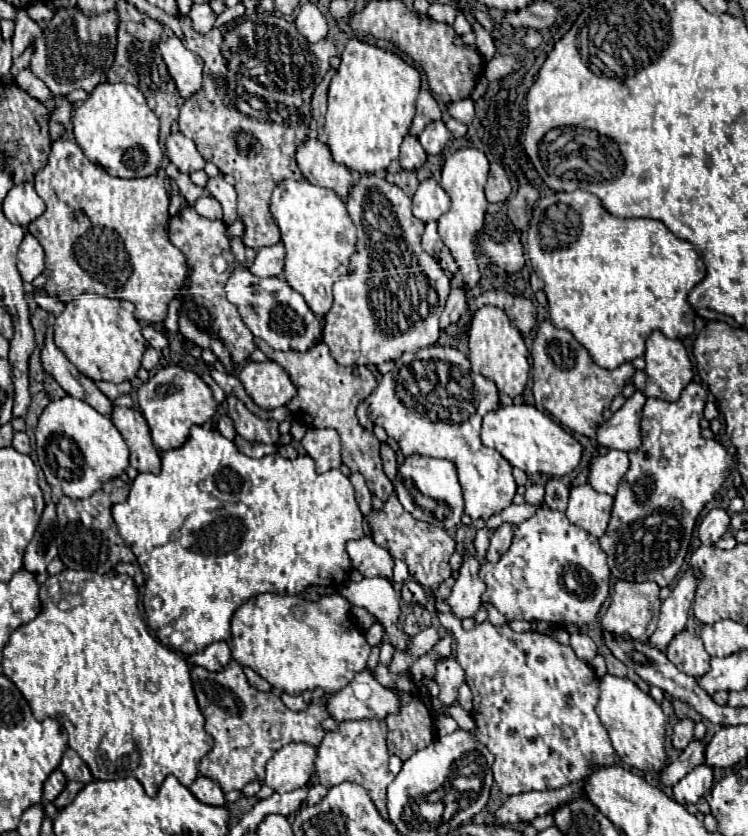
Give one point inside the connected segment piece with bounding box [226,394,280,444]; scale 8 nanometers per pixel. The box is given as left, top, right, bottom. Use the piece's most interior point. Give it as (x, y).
(249, 426)

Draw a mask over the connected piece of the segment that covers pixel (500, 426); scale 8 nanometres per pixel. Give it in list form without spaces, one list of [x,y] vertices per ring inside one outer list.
[[[500,404],[496,410],[488,412],[482,420],[482,444],[500,452],[514,468],[526,474],[548,474],[552,478],[570,474],[582,456],[582,446],[564,428],[560,428],[548,414],[536,410],[528,404]]]

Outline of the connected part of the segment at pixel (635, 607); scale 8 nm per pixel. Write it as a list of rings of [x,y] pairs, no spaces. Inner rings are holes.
[[[618,580],[614,584],[612,602],[610,602],[606,614],[602,616],[602,628],[616,636],[626,636],[626,638],[632,638],[638,642],[648,642],[658,626],[658,612],[660,612],[658,594],[660,594],[660,586],[656,582]]]

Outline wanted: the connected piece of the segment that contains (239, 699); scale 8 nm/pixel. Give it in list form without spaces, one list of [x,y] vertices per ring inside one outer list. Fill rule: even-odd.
[[[232,660],[222,672],[208,672],[192,666],[192,684],[200,710],[204,710],[206,732],[214,738],[214,748],[202,758],[200,774],[214,780],[222,792],[242,790],[242,786],[264,780],[264,766],[276,750],[290,742],[316,744],[325,735],[322,720],[328,718],[322,706],[310,704],[306,710],[292,712],[272,692],[260,692],[246,682],[242,666]]]

